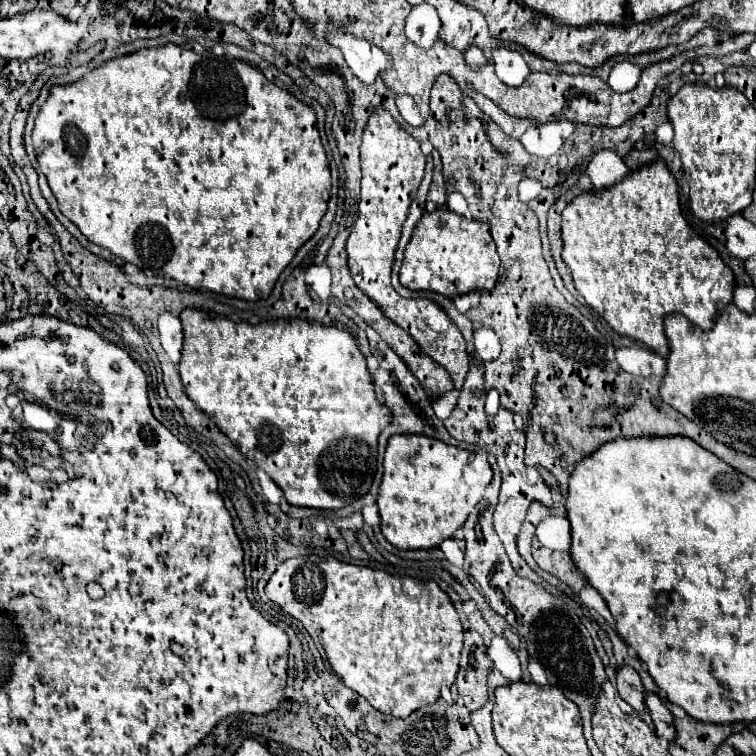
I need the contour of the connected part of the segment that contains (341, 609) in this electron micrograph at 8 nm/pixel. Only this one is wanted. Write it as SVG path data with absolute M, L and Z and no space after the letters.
M297 556L297 558L289 558L283 564L279 564L279 568L275 570L275 574L285 574L295 578L295 586L287 584L287 580L281 584L281 580L275 580L275 576L271 576L273 580L267 582L265 586L265 594L269 596L269 600L273 600L275 604L279 604L287 614L291 614L293 618L297 618L305 630L311 634L315 646L319 650L325 650L327 654L327 662L331 664L333 672L341 678L341 682L345 682L351 690L355 690L357 694L361 694L373 708L381 710L383 714L395 716L395 718L407 718L415 708L423 708L427 704L433 704L439 698L439 690L441 686L451 686L455 682L455 676L459 672L459 654L463 650L463 626L459 622L457 610L453 606L453 602L449 600L449 596L437 586L437 582L424 582L411 577L404 577L394 574L387 574L381 570L371 570L367 566L353 566L353 564L345 564L333 556Z

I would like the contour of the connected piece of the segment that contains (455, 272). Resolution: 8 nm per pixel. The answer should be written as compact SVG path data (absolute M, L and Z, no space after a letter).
M447 208L425 212L413 230L405 248L405 260L399 270L401 286L407 290L431 290L445 298L457 298L473 290L491 290L499 274L499 254L487 222L457 216Z

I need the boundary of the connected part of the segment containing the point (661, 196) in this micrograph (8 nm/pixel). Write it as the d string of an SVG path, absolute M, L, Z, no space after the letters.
M661 158L625 176L625 180L609 190L577 196L563 210L561 218L563 260L571 270L577 292L597 314L607 320L617 334L647 344L649 350L663 358L669 352L669 342L663 328L665 316L679 312L693 324L699 324L699 328L709 330L723 308L733 302L733 270L721 260L719 252L707 240L691 230L689 222L683 218L677 182Z

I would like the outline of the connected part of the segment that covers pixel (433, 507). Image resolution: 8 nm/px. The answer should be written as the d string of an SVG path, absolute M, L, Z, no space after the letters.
M391 436L379 486L381 532L395 548L429 550L451 538L483 498L493 478L491 464L471 450L463 450L427 436Z

